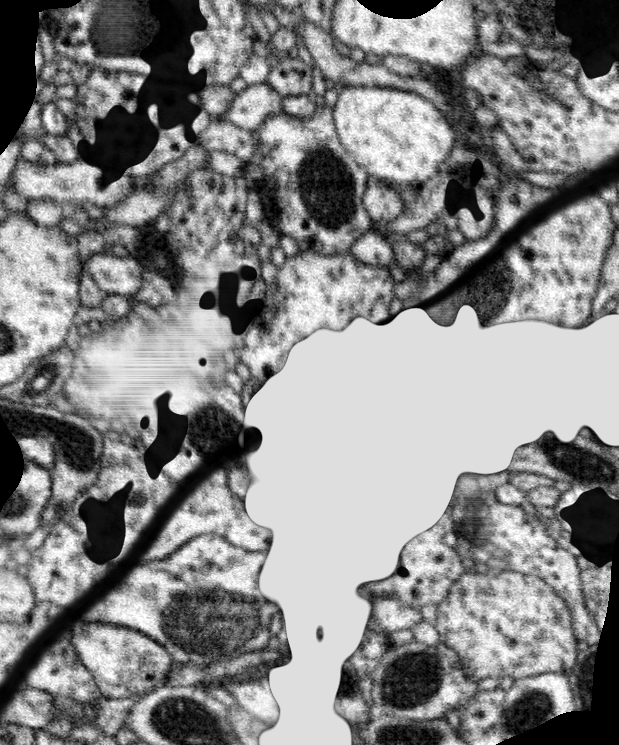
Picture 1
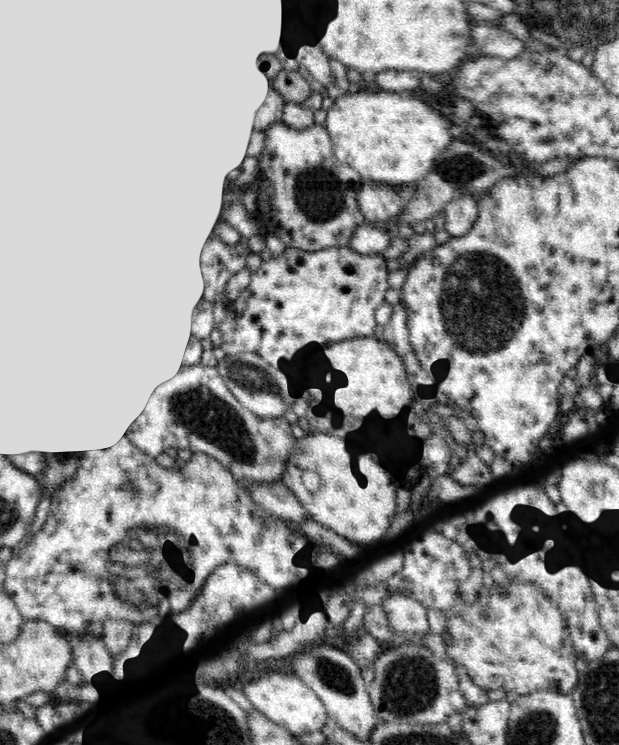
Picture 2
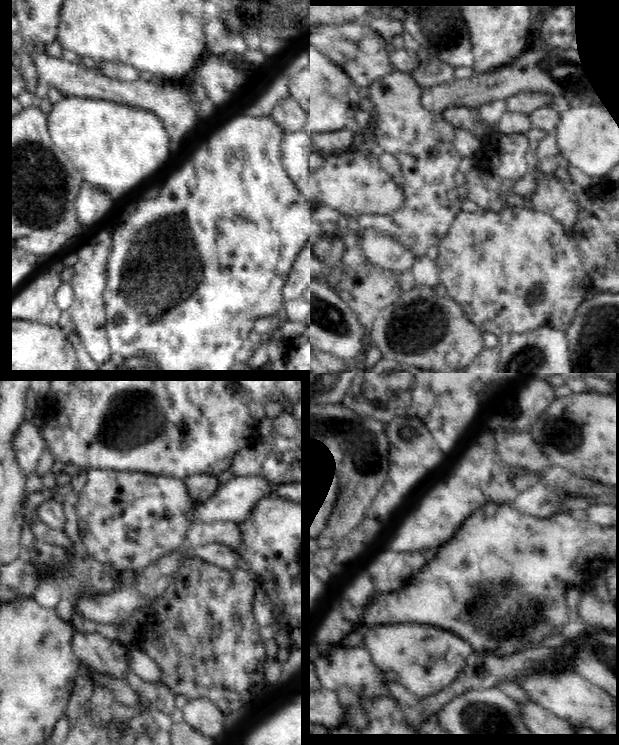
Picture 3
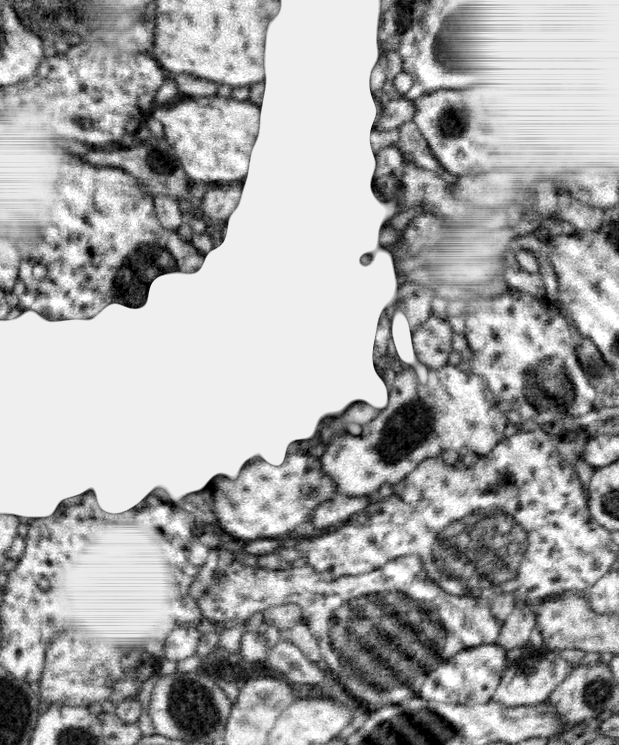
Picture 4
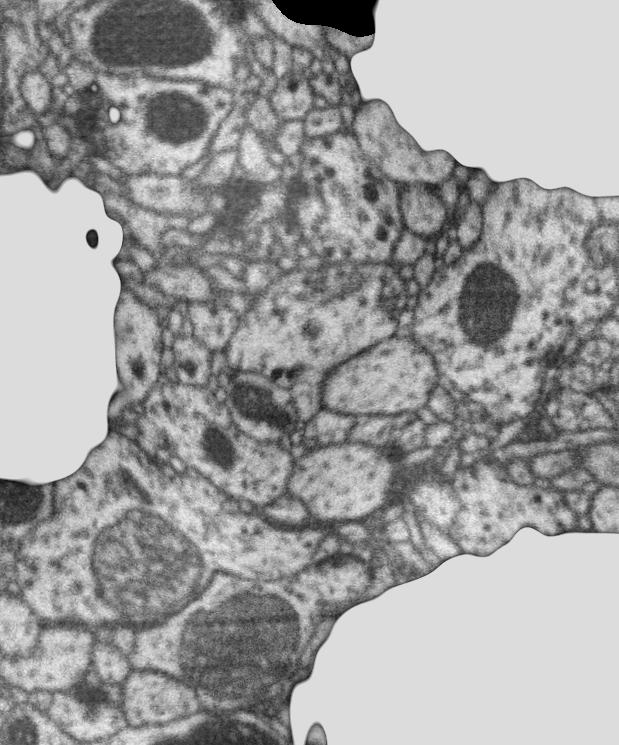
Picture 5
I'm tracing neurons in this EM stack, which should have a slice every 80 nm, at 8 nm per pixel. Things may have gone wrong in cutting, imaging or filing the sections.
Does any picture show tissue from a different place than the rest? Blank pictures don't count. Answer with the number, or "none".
none

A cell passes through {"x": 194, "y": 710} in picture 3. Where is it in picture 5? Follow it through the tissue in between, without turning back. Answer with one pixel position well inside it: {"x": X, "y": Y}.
{"x": 214, "y": 325}

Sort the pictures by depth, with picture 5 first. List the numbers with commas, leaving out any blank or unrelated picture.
5, 4, 2, 1, 3

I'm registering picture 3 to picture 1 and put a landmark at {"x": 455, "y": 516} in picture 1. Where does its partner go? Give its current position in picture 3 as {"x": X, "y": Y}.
{"x": 464, "y": 152}

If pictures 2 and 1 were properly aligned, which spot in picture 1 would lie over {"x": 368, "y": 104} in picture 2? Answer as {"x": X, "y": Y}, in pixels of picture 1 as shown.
{"x": 378, "y": 97}

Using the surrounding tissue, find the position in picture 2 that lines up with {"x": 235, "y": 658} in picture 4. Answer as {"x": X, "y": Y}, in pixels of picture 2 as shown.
{"x": 363, "y": 632}

